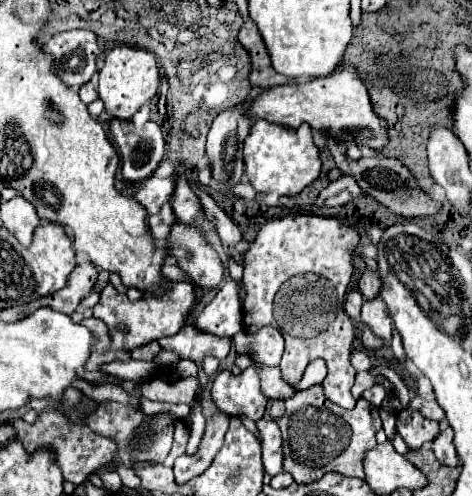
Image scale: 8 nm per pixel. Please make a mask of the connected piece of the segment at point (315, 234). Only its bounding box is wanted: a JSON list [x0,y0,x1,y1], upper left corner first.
[242,213,358,409]

